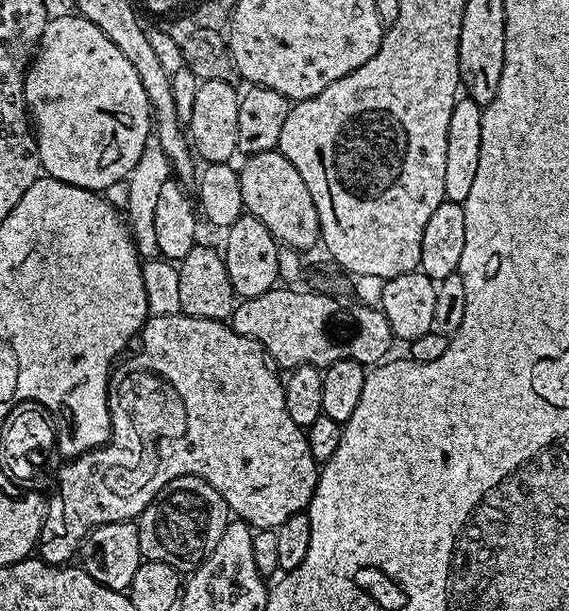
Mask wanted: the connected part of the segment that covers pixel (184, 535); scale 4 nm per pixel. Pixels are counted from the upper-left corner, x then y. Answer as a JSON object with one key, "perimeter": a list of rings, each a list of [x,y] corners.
{"perimeter":[[[178,477],[170,481],[162,491],[147,504],[145,511],[139,514],[139,555],[144,561],[169,563],[169,567],[178,569],[180,574],[190,575],[205,558],[211,554],[213,547],[225,535],[229,520],[229,510],[225,499],[205,479],[200,477]]]}

